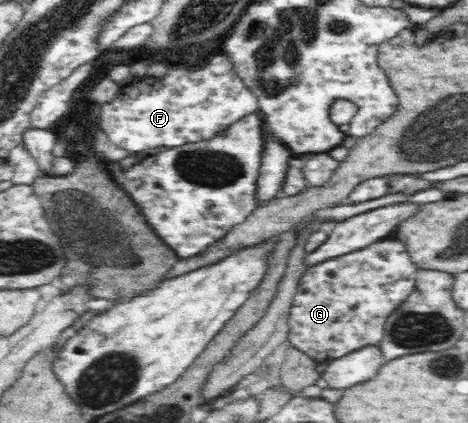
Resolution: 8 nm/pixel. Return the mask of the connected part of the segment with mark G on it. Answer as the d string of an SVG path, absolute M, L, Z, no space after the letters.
M394 237L373 241L361 250L309 268L299 278L300 282L290 304L286 344L300 350L316 364L337 360L361 348L378 346L385 334L389 315L407 301L414 291L418 270L405 243Z

